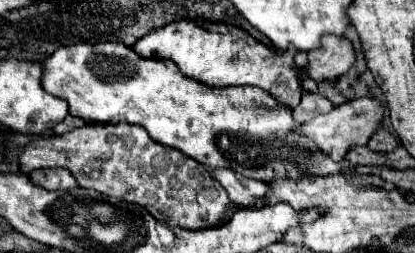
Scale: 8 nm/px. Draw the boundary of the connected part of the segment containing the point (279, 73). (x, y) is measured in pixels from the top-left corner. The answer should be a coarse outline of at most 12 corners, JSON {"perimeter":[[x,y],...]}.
{"perimeter":[[175,21],[141,37],[139,57],[171,59],[213,87],[255,85],[295,109],[295,47],[247,31]]}

